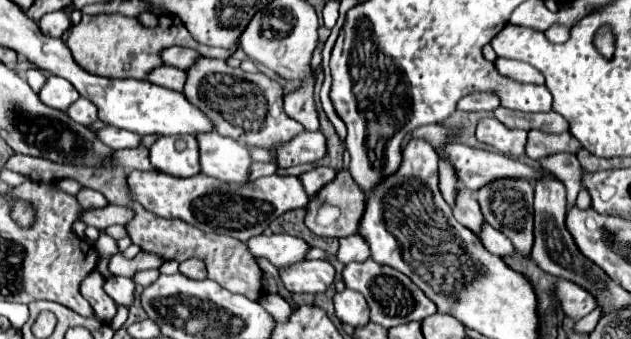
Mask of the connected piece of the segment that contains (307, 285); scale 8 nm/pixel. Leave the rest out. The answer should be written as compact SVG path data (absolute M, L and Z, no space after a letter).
M301 260L287 268L281 268L281 282L295 294L319 294L335 282L335 268L327 260Z

